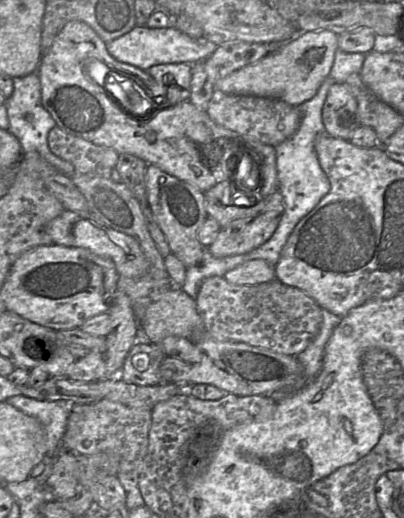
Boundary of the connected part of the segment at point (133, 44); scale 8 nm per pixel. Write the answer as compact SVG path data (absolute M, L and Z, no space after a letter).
M173 24L167 28L135 26L130 32L106 43L109 54L116 60L147 71L158 64L203 62L217 48L214 43L202 38L195 40L181 32Z

